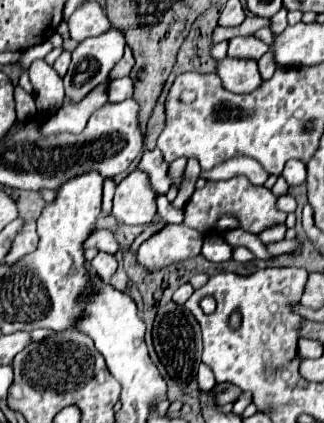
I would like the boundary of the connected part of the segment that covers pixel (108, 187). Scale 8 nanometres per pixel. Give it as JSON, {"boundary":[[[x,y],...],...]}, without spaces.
{"boundary":[[[107,178],[103,184],[103,196],[102,196],[102,212],[105,216],[111,214],[112,200],[115,193],[116,184],[113,179]]]}

